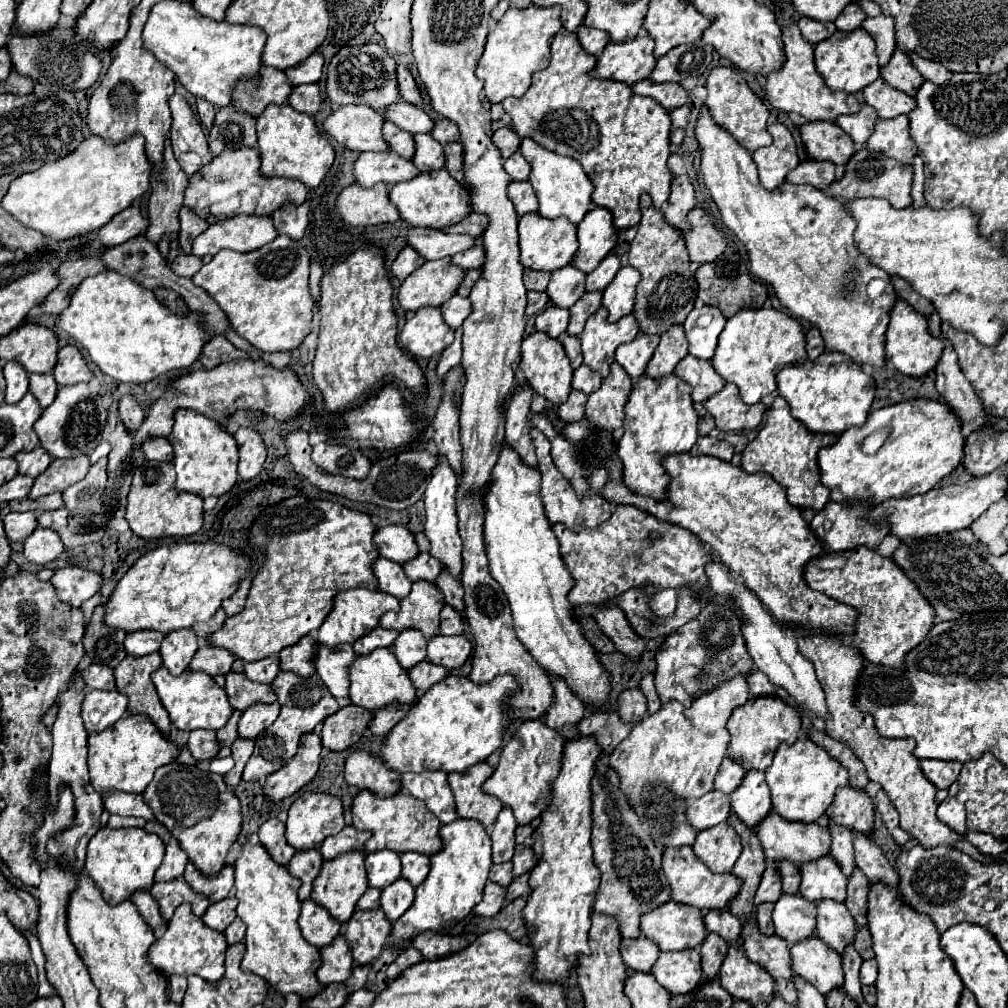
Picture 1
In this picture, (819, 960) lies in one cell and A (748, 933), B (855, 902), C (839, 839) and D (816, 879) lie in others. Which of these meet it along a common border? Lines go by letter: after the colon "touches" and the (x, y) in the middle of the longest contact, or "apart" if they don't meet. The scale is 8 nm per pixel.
A: touches (790, 960)
B: apart
C: apart
D: apart

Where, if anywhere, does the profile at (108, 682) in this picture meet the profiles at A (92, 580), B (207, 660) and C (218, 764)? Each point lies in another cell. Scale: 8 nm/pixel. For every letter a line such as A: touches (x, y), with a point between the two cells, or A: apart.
A: apart
B: apart
C: apart

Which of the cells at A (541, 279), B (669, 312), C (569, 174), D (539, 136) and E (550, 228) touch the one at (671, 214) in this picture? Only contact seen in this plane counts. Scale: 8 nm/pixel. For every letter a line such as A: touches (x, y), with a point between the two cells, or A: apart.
A: apart
B: touches (669, 223)
C: apart
D: touches (669, 194)
E: apart

